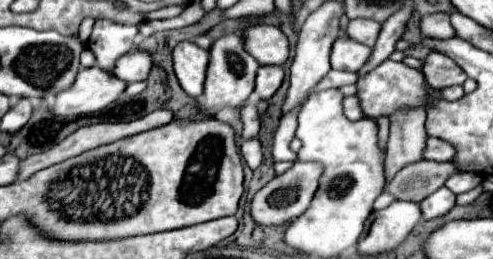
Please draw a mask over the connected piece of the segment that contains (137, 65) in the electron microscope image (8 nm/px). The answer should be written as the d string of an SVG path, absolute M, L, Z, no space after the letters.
M132 49L122 59L118 59L114 67L114 75L122 77L124 81L144 81L150 73L150 65L154 65L152 55L144 49Z

